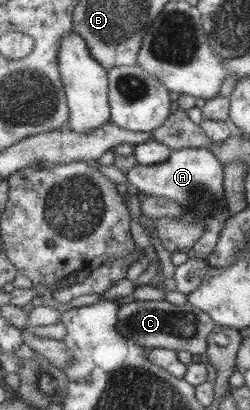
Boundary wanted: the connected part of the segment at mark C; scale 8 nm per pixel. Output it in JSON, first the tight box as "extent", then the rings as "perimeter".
{"extent":[115,300,215,355],"perimeter":[[[134,300],[120,304],[117,309],[115,328],[122,336],[133,340],[145,349],[165,348],[173,351],[189,351],[193,355],[201,355],[206,349],[207,335],[215,327],[215,322],[196,307],[184,304],[173,305],[165,300]]]}

